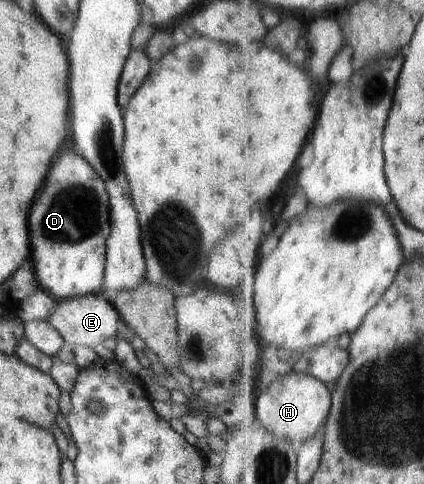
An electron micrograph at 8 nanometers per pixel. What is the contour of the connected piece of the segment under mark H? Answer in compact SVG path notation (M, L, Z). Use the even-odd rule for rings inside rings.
M287 369L275 370L271 373L273 385L265 389L262 385L256 401L256 409L264 426L273 431L277 437L287 439L291 443L301 441L307 443L319 435L319 431L326 427L331 409L334 406L333 394L322 379L300 371Z

